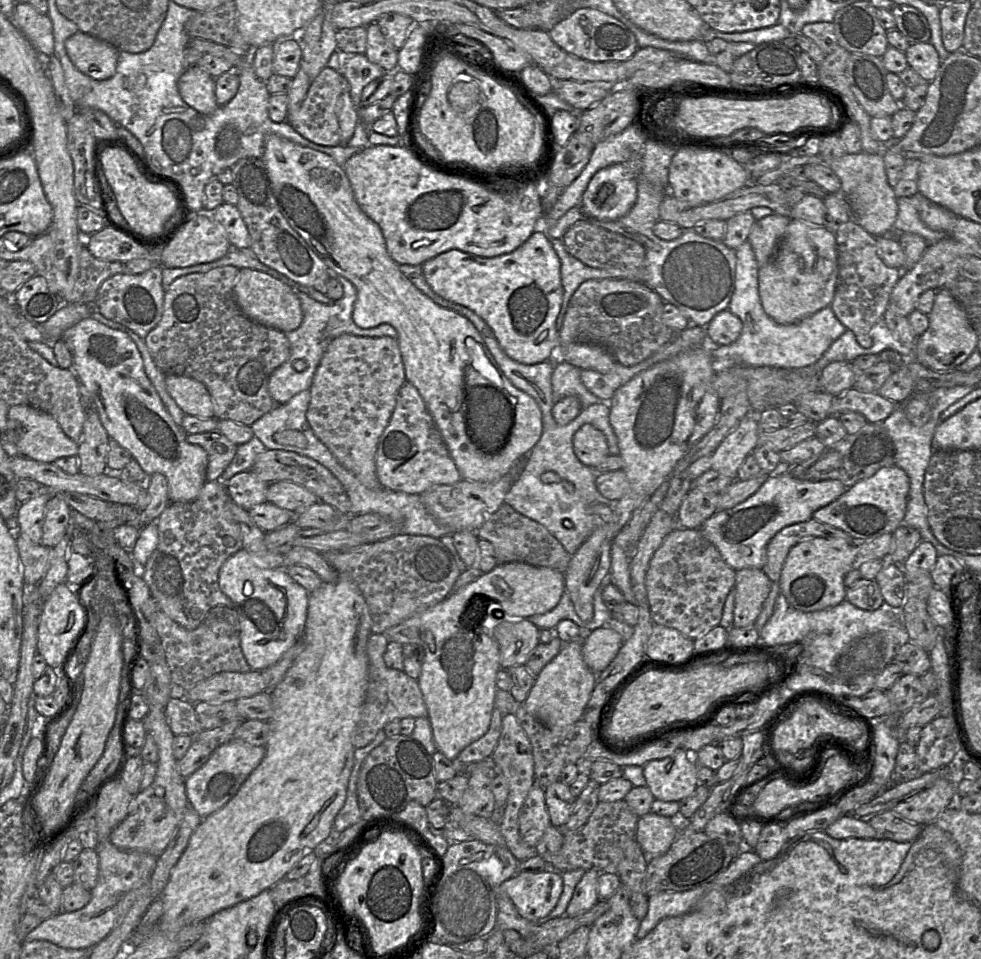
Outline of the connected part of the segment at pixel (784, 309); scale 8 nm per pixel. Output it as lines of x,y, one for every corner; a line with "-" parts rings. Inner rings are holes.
791,219
770,261
758,270
758,289
765,313
778,324
796,323
830,306
837,286
835,233
825,226

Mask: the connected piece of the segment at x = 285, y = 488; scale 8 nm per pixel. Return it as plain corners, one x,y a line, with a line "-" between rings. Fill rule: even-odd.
275,481
268,484
266,502
299,513
320,500
306,488
289,481

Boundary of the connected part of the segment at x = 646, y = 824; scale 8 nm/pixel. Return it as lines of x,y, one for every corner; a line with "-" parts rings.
649,812
638,820
636,841
650,859
665,854
678,834
680,820

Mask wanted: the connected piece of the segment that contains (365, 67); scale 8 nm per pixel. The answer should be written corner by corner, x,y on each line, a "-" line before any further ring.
365,54
348,55
347,57
345,57
344,63
341,67
341,71
338,71
338,72
341,73
349,83
350,97
356,108
366,107
366,106
361,106
361,95
362,95
363,89
369,83
381,77
385,73
387,73
387,71
385,71
383,68
381,68
377,64
370,62
365,56

